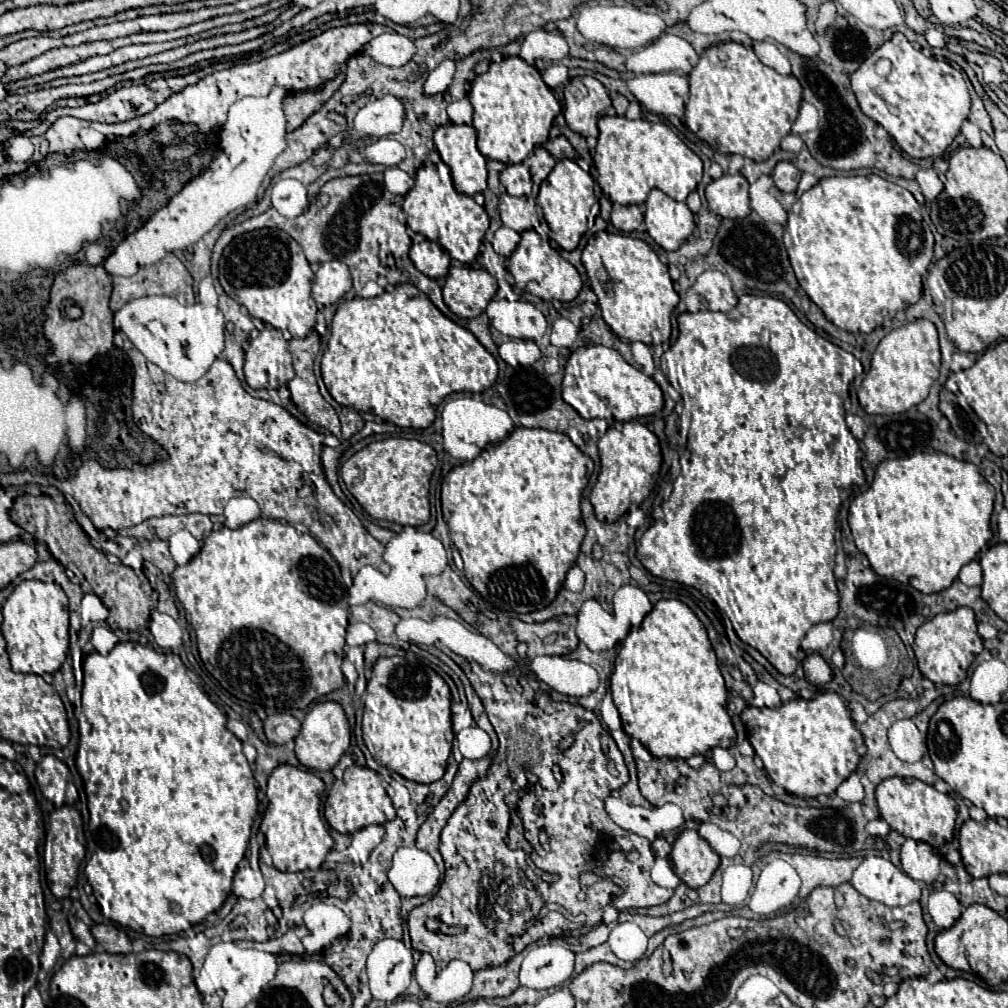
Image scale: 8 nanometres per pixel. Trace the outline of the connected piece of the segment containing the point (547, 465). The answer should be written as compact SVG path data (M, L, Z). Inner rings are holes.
M516 428L506 440L488 446L476 460L450 470L442 480L444 522L464 560L466 580L486 602L502 612L526 614L546 608L556 598L586 534L580 498L593 470L590 456L580 452L566 434L542 428Z

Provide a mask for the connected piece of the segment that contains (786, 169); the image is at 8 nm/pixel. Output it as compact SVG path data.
M778 162L776 168L774 168L774 172L772 172L774 184L782 192L796 192L800 176L802 176L802 172L792 162Z

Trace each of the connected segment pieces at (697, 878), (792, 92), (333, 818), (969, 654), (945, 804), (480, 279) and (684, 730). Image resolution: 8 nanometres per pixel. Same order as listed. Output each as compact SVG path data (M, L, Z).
M684 830L672 844L672 866L676 876L690 888L704 886L720 864L720 856L696 830Z
M724 42L722 46L712 46L702 52L698 64L688 74L690 84L690 98L686 102L684 120L686 126L712 148L724 154L740 154L754 162L768 160L772 152L780 146L780 140L790 134L792 122L798 116L800 100L802 100L802 86L790 74L782 76L774 68L762 64L752 48L744 48L738 42Z
M350 766L344 772L342 780L336 780L334 786L328 792L328 798L324 802L324 816L328 824L338 830L340 834L352 834L360 828L366 828L370 824L384 824L396 817L396 810L389 798L378 772L366 768L366 766Z
M956 608L942 612L924 622L916 632L914 654L920 672L934 684L960 684L966 680L966 672L972 660L982 652L982 638L976 632L976 616L970 608Z
M894 776L894 778L882 780L878 784L876 800L878 800L880 816L898 834L908 836L912 840L926 842L930 846L942 846L946 842L952 842L954 828L956 828L958 804L950 794L942 794L934 786L930 786L922 780L916 780L916 778Z
M450 268L442 286L442 296L458 318L476 318L486 310L496 290L496 278L486 270Z
M660 600L654 604L652 612L644 618L642 626L634 632L634 634L628 634L618 650L618 656L616 656L616 662L614 662L614 672L612 672L612 678L610 678L610 692L612 692L612 700L620 712L620 718L622 718L622 728L628 736L640 740L654 758L660 758L660 756L668 756L668 758L684 758L688 760L690 756L696 756L696 754L704 754L708 752L710 748L714 746L720 746L720 748L730 748L734 746L736 742L736 730L732 726L732 720L728 716L728 690L726 690L726 684L724 684L724 678L722 678L722 672L718 668L718 660L716 660L716 654L712 650L712 644L708 640L708 634L706 634L706 628L704 624L698 620L698 616L680 600Z

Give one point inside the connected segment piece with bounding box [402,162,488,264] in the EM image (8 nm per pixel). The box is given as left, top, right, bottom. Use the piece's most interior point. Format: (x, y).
(433, 208)

